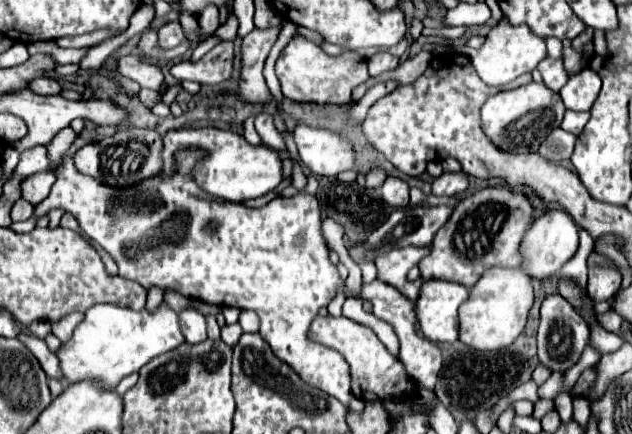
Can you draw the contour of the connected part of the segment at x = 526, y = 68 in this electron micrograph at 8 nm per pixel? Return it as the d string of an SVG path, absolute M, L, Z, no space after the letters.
M505 18L487 34L483 48L479 48L479 50L465 48L463 52L471 58L471 64L475 66L477 74L489 86L503 86L525 72L533 72L547 54L543 38L537 38L535 34L531 34L531 30L527 26L509 26L505 22Z

